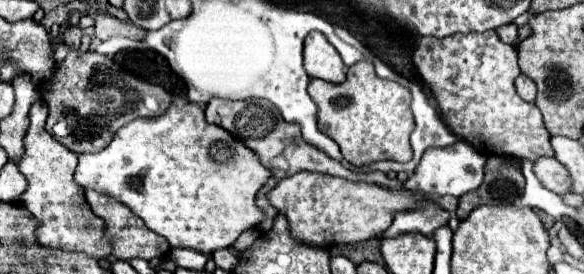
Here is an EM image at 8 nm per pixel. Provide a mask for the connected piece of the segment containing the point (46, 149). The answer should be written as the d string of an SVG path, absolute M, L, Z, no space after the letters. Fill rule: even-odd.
M36 100L30 108L30 128L24 136L24 154L18 162L18 170L22 172L22 176L28 182L28 188L22 192L20 200L22 204L38 218L40 226L38 226L38 242L50 248L62 248L62 250L74 250L74 252L88 252L92 256L106 258L110 256L110 242L104 238L104 222L92 214L86 198L84 198L84 190L74 182L74 170L76 170L76 162L78 156L74 152L70 152L68 148L64 148L60 142L56 142L44 128L46 124L46 116L48 116L48 106L44 100Z

